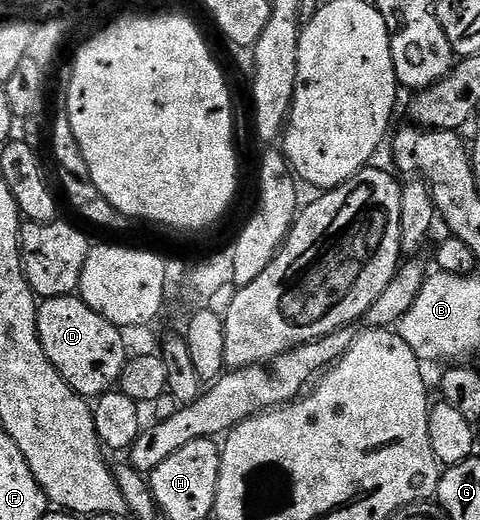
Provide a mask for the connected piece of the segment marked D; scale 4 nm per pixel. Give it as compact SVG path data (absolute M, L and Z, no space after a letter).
M76 294L44 300L37 309L37 328L43 353L75 393L96 397L118 386L127 362L122 328L99 317Z

